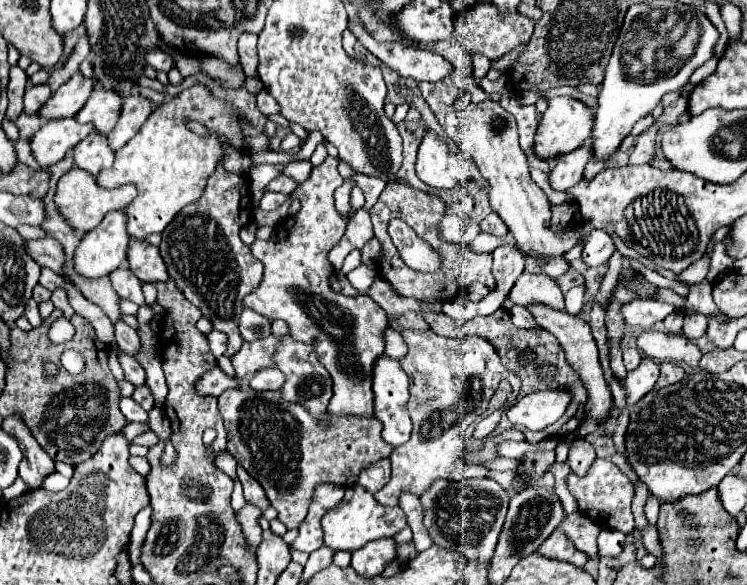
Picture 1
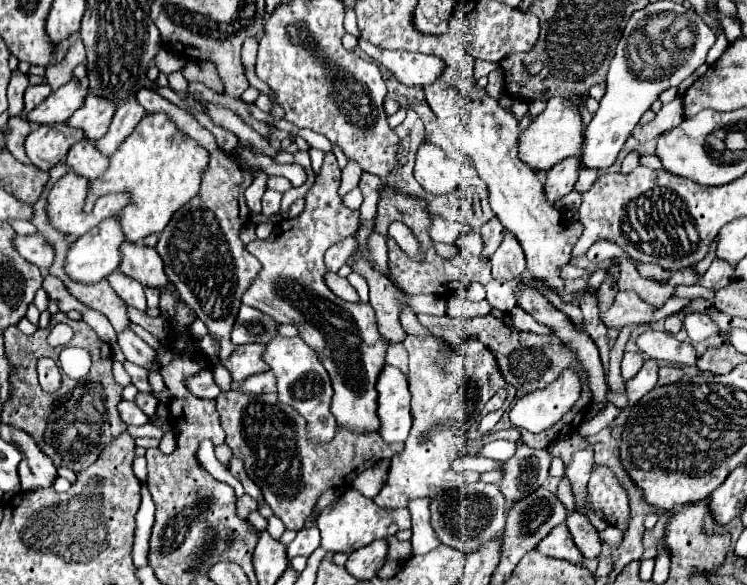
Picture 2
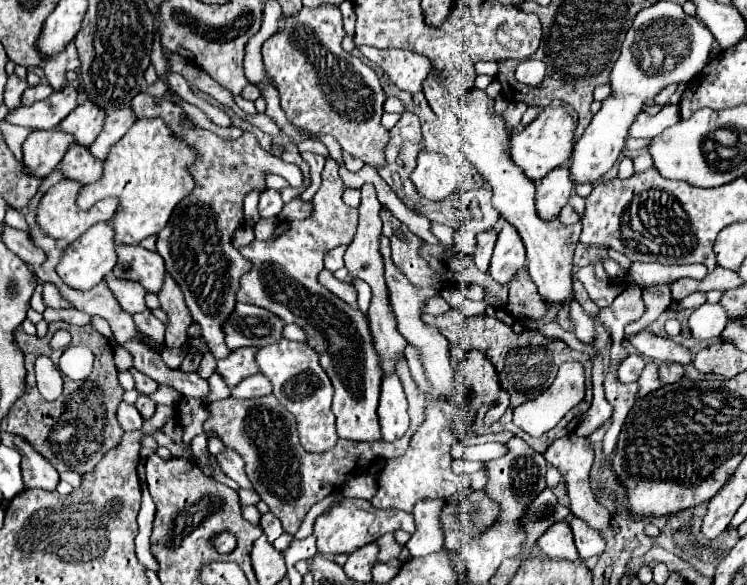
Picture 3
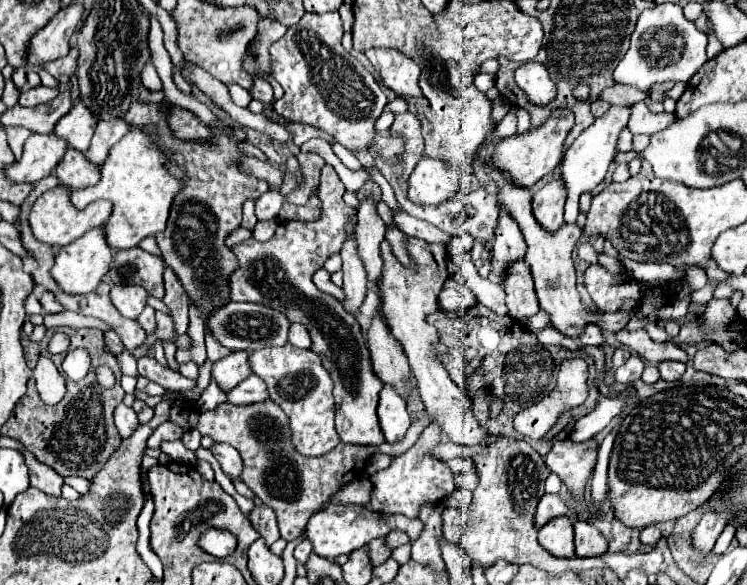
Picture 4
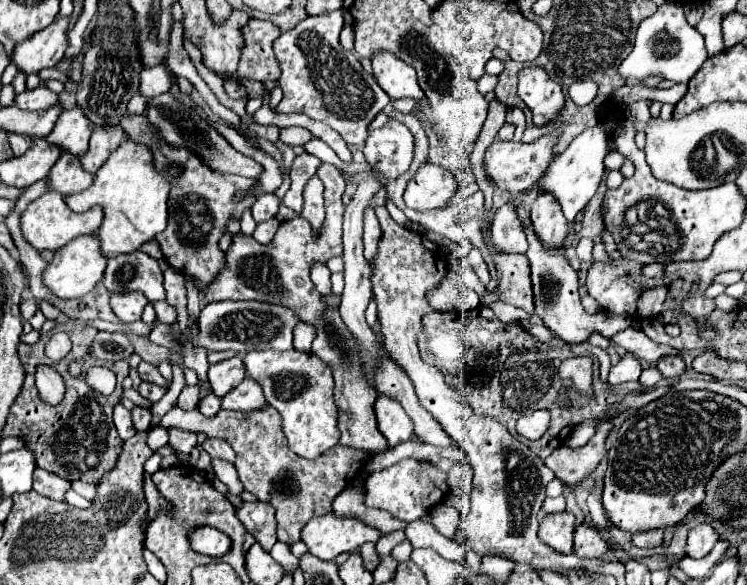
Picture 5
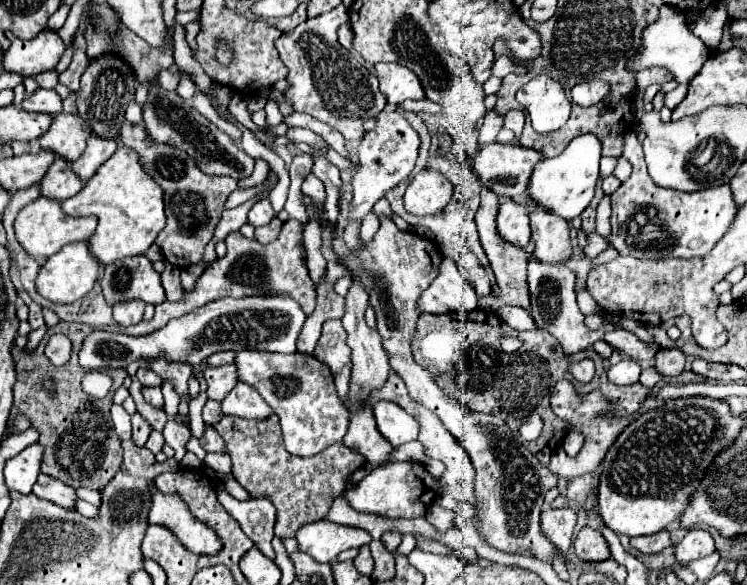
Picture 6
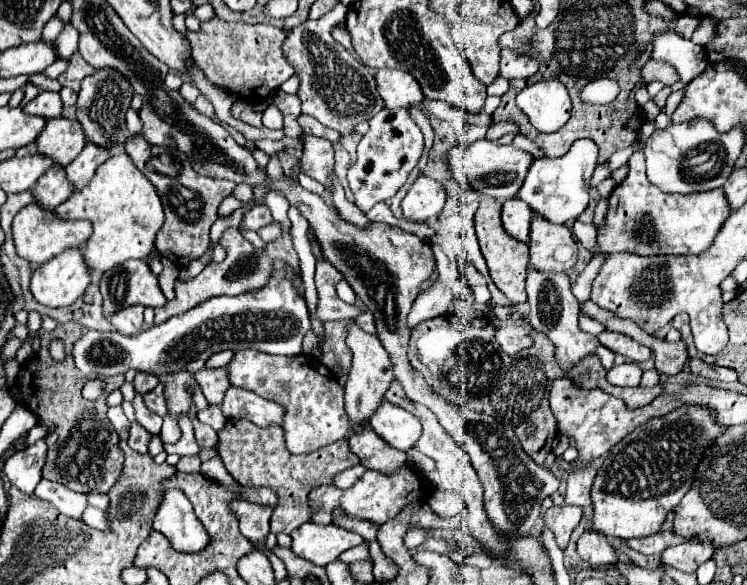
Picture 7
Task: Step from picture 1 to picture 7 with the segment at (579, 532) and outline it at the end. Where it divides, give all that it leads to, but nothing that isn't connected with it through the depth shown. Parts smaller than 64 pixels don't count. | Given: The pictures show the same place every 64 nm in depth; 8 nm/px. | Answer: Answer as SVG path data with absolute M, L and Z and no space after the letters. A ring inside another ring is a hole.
M586 530L578 544L578 556L586 562L590 562L592 566L608 566L608 564L614 564L618 562L616 558L616 552L614 548L610 546L608 538L602 536L600 532L594 532L594 530Z

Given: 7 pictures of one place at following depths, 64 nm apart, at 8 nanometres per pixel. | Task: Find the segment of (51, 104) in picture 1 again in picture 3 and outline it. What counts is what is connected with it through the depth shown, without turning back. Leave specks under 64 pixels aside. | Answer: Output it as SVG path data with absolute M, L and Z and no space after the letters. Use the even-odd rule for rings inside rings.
M64 86L46 100L40 100L28 108L26 106L16 108L6 116L6 122L28 126L32 130L54 128L60 124L60 120L64 120L64 116L68 116L78 106L78 94L80 88Z

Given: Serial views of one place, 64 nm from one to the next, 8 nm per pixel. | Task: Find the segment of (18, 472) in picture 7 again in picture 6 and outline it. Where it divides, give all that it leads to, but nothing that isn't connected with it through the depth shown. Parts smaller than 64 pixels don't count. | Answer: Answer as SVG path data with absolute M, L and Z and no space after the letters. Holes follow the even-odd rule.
M32 444L24 448L20 454L16 454L14 458L6 460L4 478L8 490L28 494L40 474L40 460L42 460L40 444Z

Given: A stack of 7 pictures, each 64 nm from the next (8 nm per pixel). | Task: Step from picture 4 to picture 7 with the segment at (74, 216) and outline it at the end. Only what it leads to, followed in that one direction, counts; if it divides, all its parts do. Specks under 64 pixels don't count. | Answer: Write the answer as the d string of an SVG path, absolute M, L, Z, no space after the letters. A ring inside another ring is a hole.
M32 202L16 214L16 218L12 222L12 234L14 234L16 252L22 258L26 258L28 262L40 266L40 264L48 262L50 258L54 258L56 254L60 254L64 248L80 248L92 234L92 222L56 218L54 210L42 208L38 202Z

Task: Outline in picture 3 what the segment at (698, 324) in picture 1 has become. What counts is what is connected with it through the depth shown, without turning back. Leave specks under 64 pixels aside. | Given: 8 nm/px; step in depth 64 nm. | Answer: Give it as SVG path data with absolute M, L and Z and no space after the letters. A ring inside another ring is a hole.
M704 304L695 309L689 318L689 331L693 338L707 340L718 337L726 326L728 314L720 304Z

